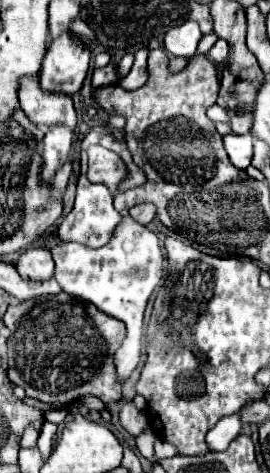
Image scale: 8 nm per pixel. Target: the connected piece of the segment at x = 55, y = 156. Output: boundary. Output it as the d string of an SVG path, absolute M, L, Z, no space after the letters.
M58 124L46 130L46 136L42 140L42 158L44 158L44 166L42 166L42 178L50 180L56 172L56 168L60 166L60 162L64 162L64 158L68 158L70 154L70 146L72 146L72 128Z

